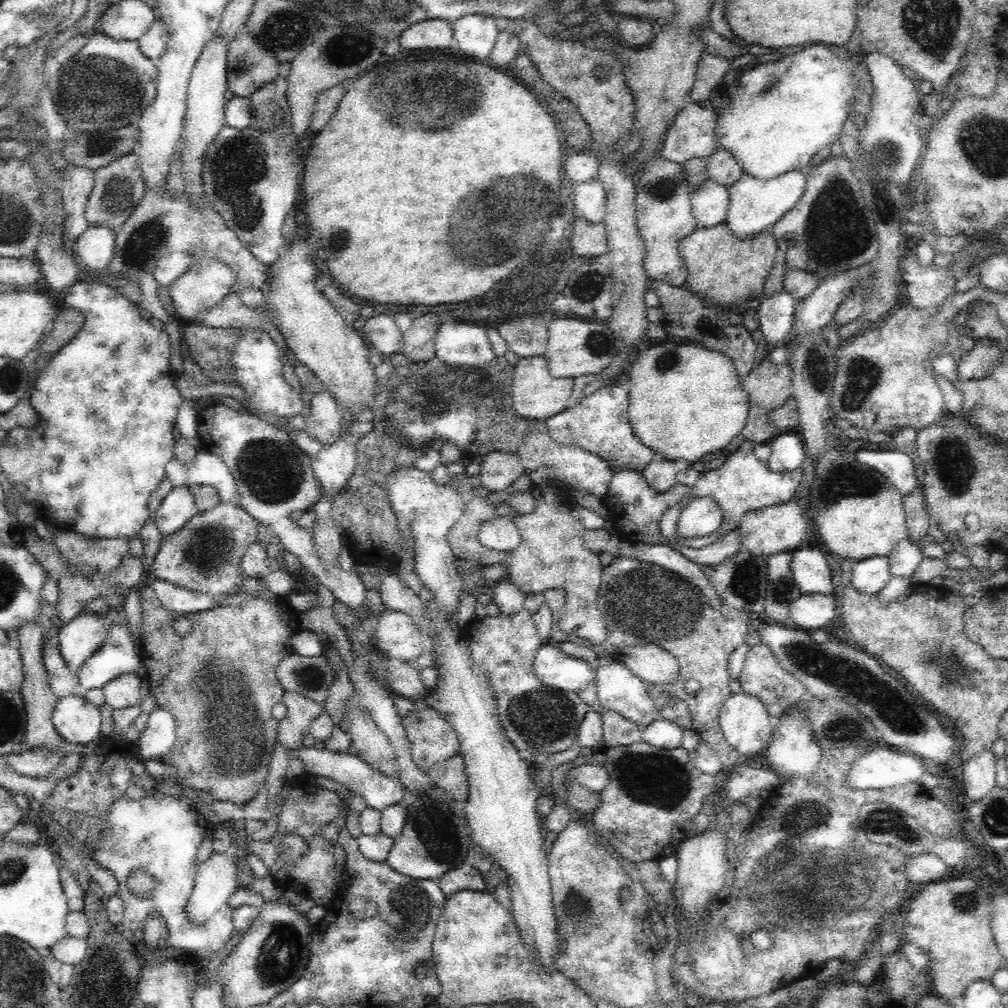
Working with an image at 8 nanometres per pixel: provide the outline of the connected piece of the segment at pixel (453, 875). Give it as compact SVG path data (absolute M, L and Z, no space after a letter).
M465 863L448 870L439 878L438 883L446 897L460 890L484 891L488 889L481 872L476 870L475 866Z

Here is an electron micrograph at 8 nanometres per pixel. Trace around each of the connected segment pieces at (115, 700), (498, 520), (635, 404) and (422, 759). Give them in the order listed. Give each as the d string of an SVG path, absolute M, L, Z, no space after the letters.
M143 673L120 674L114 681L106 684L104 690L105 704L111 708L121 710L127 706L135 706L141 702L140 690L142 688Z
M493 510L493 517L478 526L477 537L486 548L505 553L514 550L521 541L514 516L504 510Z
M666 340L654 348L648 348L632 362L630 380L632 386L628 416L632 430L642 444L669 461L678 462L682 466L694 464L704 454L728 446L736 436L740 436L744 428L750 399L740 385L741 378L736 373L734 363L724 354L694 344Z
M431 706L415 709L401 720L412 747L412 757L424 772L459 753L461 745L456 732Z

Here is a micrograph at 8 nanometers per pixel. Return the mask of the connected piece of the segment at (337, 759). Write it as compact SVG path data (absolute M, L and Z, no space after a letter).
M306 748L298 749L298 758L302 760L306 771L332 778L336 782L346 786L352 796L361 796L368 807L376 810L384 810L391 804L396 804L406 798L406 788L398 776L386 776L380 771L374 770L368 763L361 760L358 755L352 756L348 752L330 752L326 748Z

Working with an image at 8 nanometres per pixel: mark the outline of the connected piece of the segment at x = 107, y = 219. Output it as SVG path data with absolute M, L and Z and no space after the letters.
M134 150L117 160L112 160L108 166L94 171L94 186L88 197L85 212L89 226L110 226L116 233L140 204L140 200L147 192L138 160L139 155Z

